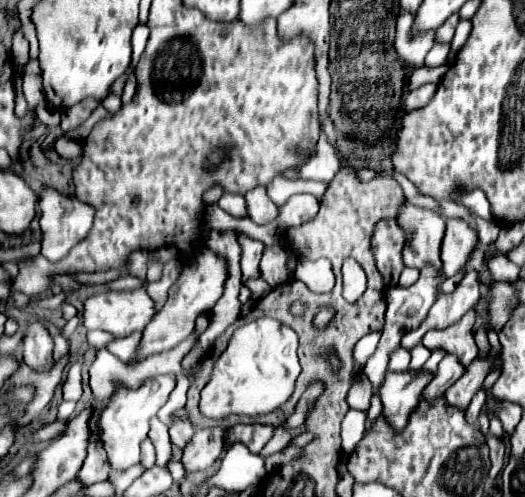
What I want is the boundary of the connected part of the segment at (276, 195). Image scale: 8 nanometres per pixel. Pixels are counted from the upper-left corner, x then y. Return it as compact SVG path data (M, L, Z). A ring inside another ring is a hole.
M277 176L277 180L273 180L273 182L267 186L267 196L269 196L277 206L283 206L293 194L309 192L309 194L321 198L325 190L327 190L327 184L325 184L325 182L315 182L315 180L287 180L287 178L283 178L283 176Z

